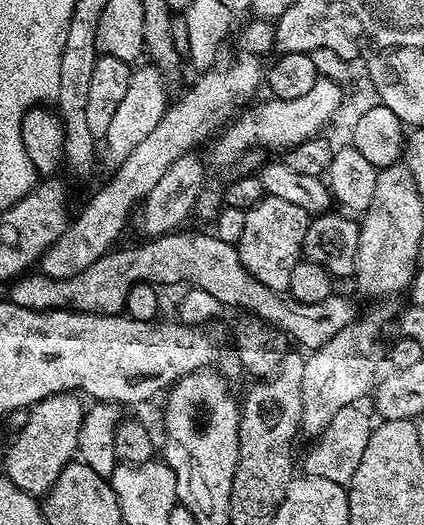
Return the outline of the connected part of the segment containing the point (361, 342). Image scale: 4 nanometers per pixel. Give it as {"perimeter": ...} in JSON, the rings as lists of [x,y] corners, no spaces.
{"perimeter":[[[374,308],[351,320],[340,334],[324,346],[313,349],[303,362],[303,376],[300,378],[300,399],[303,403],[301,431],[316,438],[333,415],[344,406],[357,405],[362,395],[369,393],[379,375],[378,367],[384,364],[384,344],[382,348],[382,327],[386,324],[386,312]]]}

